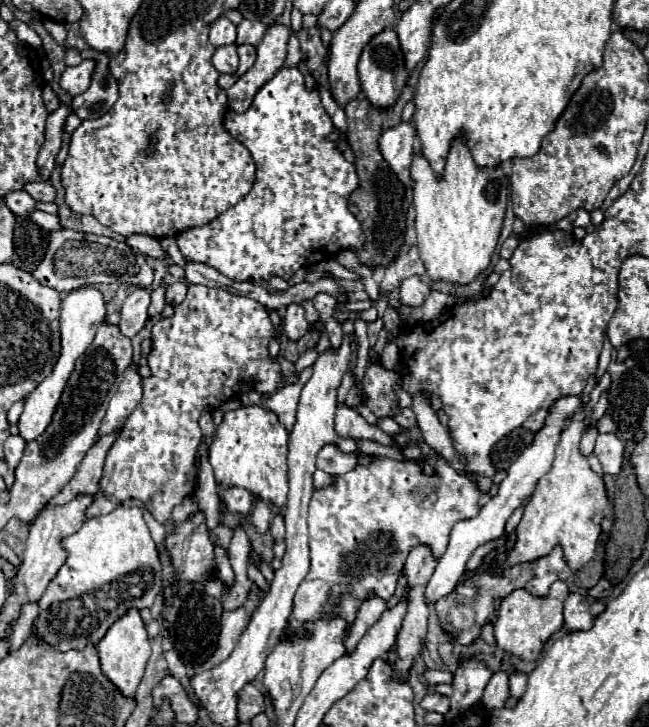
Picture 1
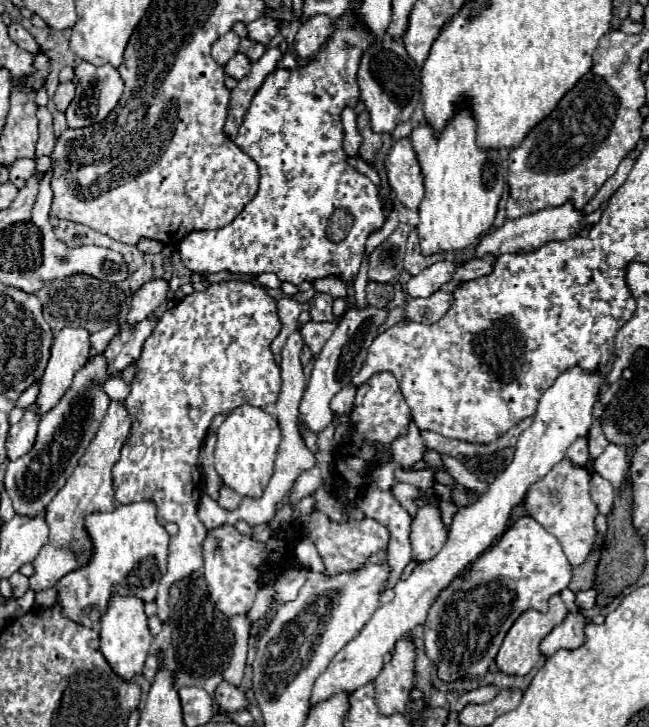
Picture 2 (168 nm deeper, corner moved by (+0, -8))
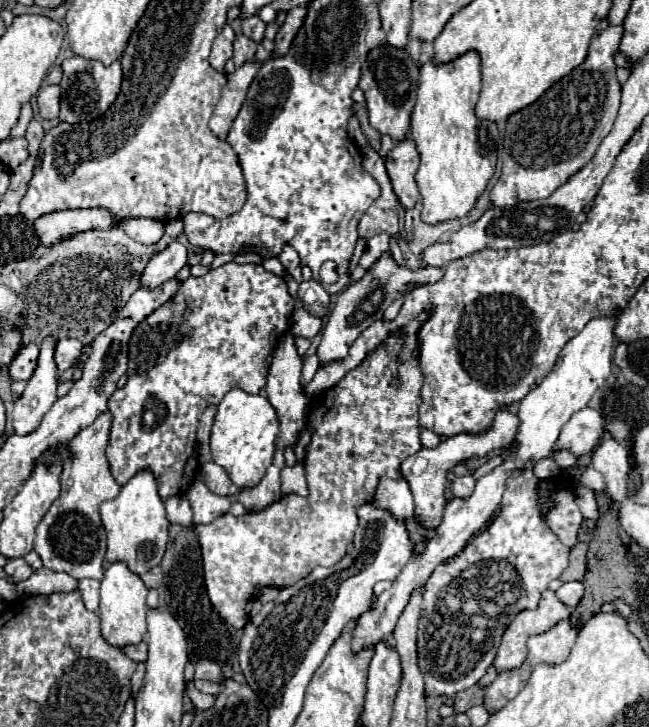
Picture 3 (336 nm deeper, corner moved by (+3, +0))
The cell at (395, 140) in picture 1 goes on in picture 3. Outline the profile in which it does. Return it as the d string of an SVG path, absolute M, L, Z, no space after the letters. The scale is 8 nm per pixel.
M410 138L398 142L396 148L386 156L386 170L392 180L394 194L406 210L414 208L414 204L420 200L420 192L414 180L418 162L420 162L420 156L418 156L416 144Z

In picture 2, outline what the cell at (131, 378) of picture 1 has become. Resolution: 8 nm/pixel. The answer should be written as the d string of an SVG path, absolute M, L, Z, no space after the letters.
M113 400L109 410L99 426L97 436L89 444L87 452L75 466L73 474L67 478L67 484L57 492L57 496L45 508L45 520L49 526L49 538L31 562L35 572L29 576L29 584L33 592L41 592L51 588L59 578L69 574L71 570L83 566L91 556L91 542L83 530L85 516L93 512L111 512L115 508L115 496L111 486L111 468L119 460L121 448L127 442L131 430L131 416L123 402Z

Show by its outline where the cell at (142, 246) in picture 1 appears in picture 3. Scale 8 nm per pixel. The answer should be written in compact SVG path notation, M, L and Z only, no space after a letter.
M142 216L136 218L128 218L120 222L120 228L136 242L142 244L156 244L162 234L164 234L164 224L160 224L158 220L148 220Z

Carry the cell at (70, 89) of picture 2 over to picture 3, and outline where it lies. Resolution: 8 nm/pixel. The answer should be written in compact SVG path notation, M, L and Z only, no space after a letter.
M44 86L36 98L36 106L38 106L40 116L44 120L58 118L58 112L60 112L58 102L60 102L60 88L58 86Z

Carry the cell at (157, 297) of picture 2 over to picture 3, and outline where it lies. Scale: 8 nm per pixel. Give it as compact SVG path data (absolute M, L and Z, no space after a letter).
M170 242L164 250L156 252L152 256L152 260L148 262L144 274L142 274L142 286L148 288L156 288L160 286L164 280L174 278L178 274L178 270L188 262L188 250L184 244L180 242Z

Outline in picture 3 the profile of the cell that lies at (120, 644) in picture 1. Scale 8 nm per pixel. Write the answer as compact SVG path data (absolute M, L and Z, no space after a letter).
M112 562L106 568L104 578L100 582L100 610L98 610L102 618L104 640L108 640L112 646L118 646L118 648L124 648L126 644L142 642L146 634L146 612L148 612L146 594L148 594L148 588L144 586L140 576L130 572L128 564Z

